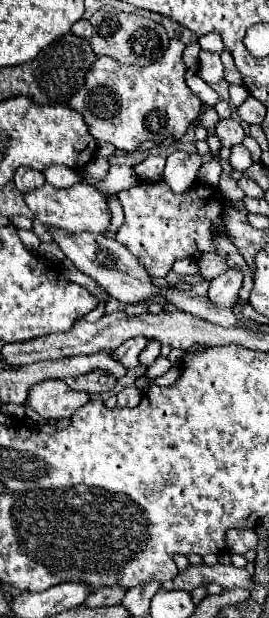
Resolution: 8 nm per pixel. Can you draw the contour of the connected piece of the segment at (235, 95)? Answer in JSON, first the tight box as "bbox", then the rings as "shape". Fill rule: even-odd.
{"bbox":[229,85,249,106],"shape":[[[231,85],[229,95],[230,102],[235,106],[239,106],[247,99],[249,92],[243,85]]]}

